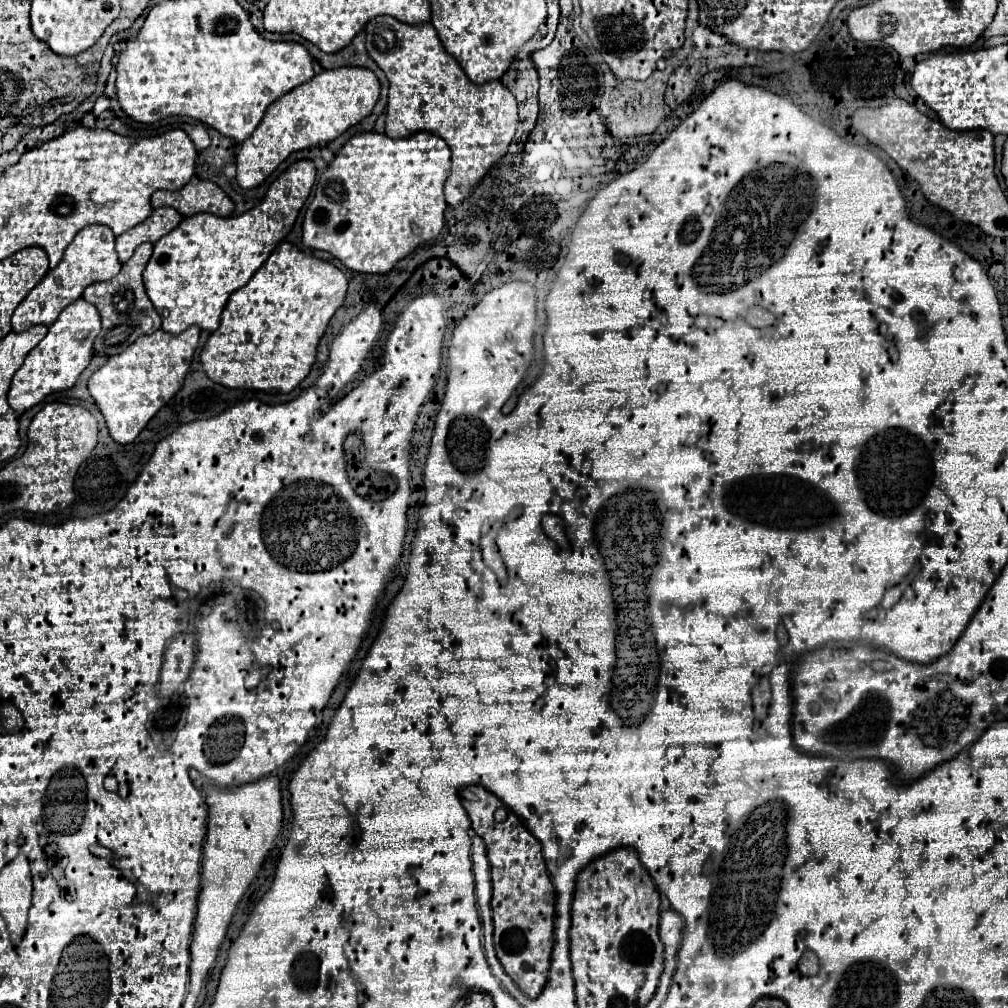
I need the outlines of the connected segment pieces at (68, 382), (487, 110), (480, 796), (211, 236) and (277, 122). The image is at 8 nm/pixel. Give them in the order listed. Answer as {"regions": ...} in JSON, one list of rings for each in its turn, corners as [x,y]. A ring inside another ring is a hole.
{"regions":[[[[79,298],[69,304],[57,318],[53,326],[49,326],[47,336],[27,354],[23,366],[15,372],[9,390],[9,406],[15,414],[23,414],[31,406],[39,404],[45,396],[53,392],[67,390],[75,384],[79,374],[87,368],[93,356],[93,342],[101,332],[101,318],[93,304]]],[[[379,16],[371,20],[365,26],[367,34],[367,52],[375,60],[375,64],[385,72],[389,78],[389,104],[387,104],[387,126],[385,134],[389,138],[407,138],[413,136],[415,132],[431,132],[447,142],[451,148],[451,174],[445,182],[445,198],[447,202],[457,208],[461,206],[473,190],[481,184],[485,174],[507,154],[509,144],[513,142],[515,130],[517,130],[517,102],[515,96],[499,82],[491,80],[481,86],[473,84],[459,62],[443,48],[437,30],[433,24],[421,24],[421,26],[409,26],[403,24],[391,16]]],[[[467,786],[459,796],[475,834],[485,842],[491,864],[493,942],[497,958],[521,992],[525,992],[529,998],[537,998],[547,982],[555,922],[555,890],[547,874],[541,844],[513,812],[509,812],[505,822],[497,824],[493,814],[497,808],[503,808],[503,802],[483,786]]],[[[299,160],[291,164],[267,190],[267,196],[263,202],[249,212],[241,216],[213,216],[207,212],[201,212],[197,216],[183,218],[183,222],[165,234],[153,248],[153,256],[143,272],[145,280],[145,290],[147,296],[151,298],[153,306],[157,308],[161,320],[163,320],[163,330],[169,334],[181,334],[189,326],[201,326],[203,330],[217,330],[221,322],[221,312],[229,300],[229,296],[243,288],[251,276],[263,266],[263,262],[269,258],[273,248],[291,232],[299,210],[303,208],[311,188],[315,184],[315,164],[311,160]]],[[[335,68],[323,70],[313,80],[297,86],[275,100],[255,132],[241,144],[237,154],[237,182],[241,188],[259,186],[291,152],[311,146],[325,146],[341,136],[349,126],[355,126],[369,116],[379,100],[379,80],[365,68]]]]}

